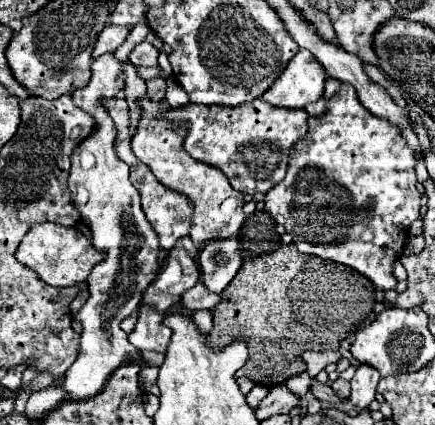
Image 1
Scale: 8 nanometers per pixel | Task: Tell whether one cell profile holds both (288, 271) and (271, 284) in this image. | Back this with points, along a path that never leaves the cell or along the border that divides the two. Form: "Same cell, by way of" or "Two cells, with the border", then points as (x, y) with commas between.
Same cell, by way of (280, 277)

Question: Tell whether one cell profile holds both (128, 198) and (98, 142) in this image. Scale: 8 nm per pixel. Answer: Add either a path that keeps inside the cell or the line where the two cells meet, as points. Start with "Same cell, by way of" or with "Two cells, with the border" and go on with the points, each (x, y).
Same cell, by way of (105, 169)

